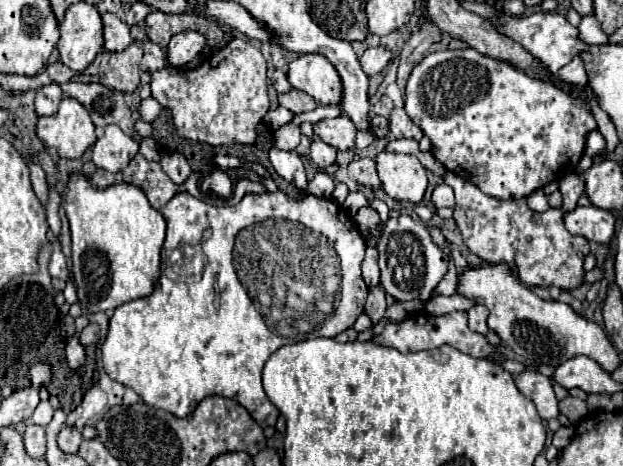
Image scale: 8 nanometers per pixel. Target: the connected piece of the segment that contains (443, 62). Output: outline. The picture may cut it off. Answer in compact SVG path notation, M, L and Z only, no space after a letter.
M467 47L467 49L457 49L457 51L435 51L431 55L427 55L411 73L409 81L407 81L407 95L405 95L405 111L407 115L413 119L413 123L417 123L417 127L421 127L421 131L431 139L431 153L435 155L437 161L443 163L443 167L451 173L455 173L457 177L477 185L483 193L495 197L495 199L521 199L521 197L527 197L531 195L535 189L541 189L545 187L547 183L551 181L559 181L563 179L565 175L573 173L583 151L585 151L585 141L587 141L587 135L589 131L597 129L597 123L591 115L591 111L587 109L585 101L581 99L573 99L569 97L565 91L561 91L559 87L555 87L553 83L549 81L541 81L541 79L533 79L529 75L525 75L523 71L515 69L513 65L509 63L503 63L503 61L497 61L497 59L491 59L491 57L485 57L481 55L479 51Z

